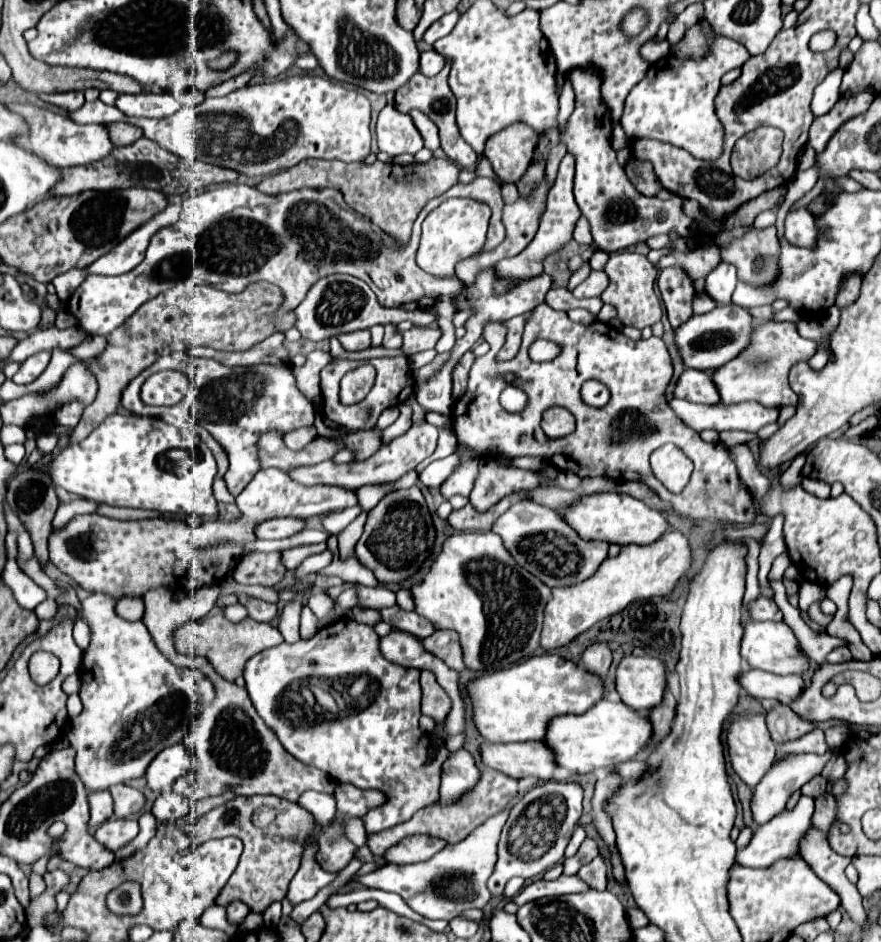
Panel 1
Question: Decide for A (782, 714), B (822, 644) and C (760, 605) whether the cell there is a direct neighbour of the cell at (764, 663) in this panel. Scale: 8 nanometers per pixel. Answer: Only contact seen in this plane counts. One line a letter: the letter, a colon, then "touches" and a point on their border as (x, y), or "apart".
A: apart
B: touches (796, 638)
C: touches (766, 620)

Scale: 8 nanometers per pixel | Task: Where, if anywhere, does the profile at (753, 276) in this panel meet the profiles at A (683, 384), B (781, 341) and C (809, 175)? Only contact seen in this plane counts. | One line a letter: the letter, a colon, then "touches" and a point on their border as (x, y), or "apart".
A: apart
B: apart
C: touches (776, 230)

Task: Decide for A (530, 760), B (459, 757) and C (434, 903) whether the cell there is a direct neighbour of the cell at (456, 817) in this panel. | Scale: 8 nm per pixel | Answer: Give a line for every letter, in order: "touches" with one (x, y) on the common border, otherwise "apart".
A: touches (499, 771)
B: touches (464, 791)
C: touches (478, 825)

